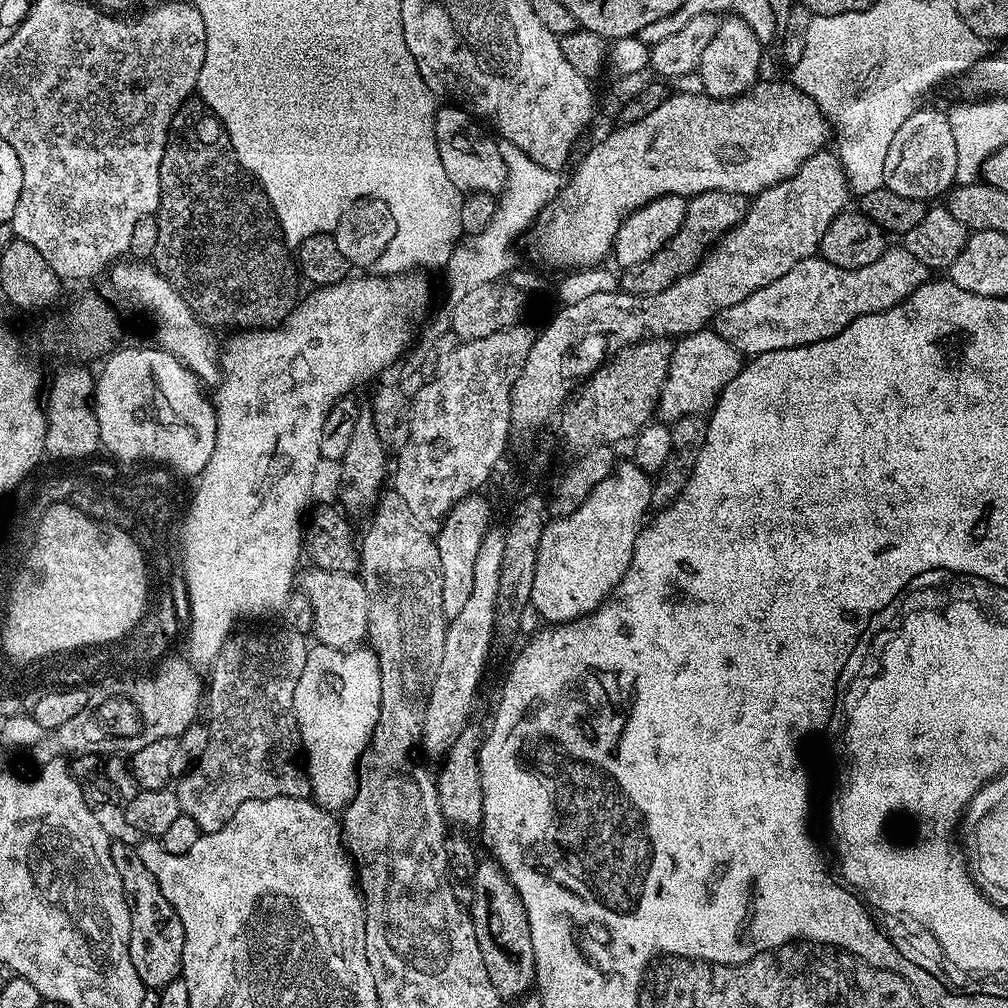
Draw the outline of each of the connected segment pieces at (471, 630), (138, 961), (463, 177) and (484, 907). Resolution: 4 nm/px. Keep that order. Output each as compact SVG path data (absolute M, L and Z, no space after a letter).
M489 530L484 535L482 547L478 550L478 558L474 561L474 587L472 587L470 598L464 603L462 611L448 621L446 643L442 649L442 666L438 666L438 678L434 678L434 686L430 690L428 701L424 703L422 752L424 748L424 752L428 756L443 758L450 750L450 746L454 746L454 742L458 742L458 734L462 734L462 730L470 723L471 716L468 715L472 712L472 703L476 700L476 690L488 660L488 650L496 633L494 614L498 606L498 570L502 562L503 545L503 531Z
M113 843L112 857L118 869L118 878L122 878L124 897L130 910L130 962L134 962L134 970L138 970L138 978L145 989L159 990L181 975L184 949L182 922L174 906L166 902L166 894L162 894L154 874L146 870L142 858L131 843Z
M448 106L452 108L437 107L436 121L434 122L434 134L436 135L436 145L438 146L438 158L442 158L442 167L446 174L450 174L450 182L462 194L500 194L503 193L504 185L507 182L509 161L504 161L504 156L500 153L501 145L495 135L487 136L484 133L485 125L471 111L460 106Z
M481 859L476 865L476 873L472 875L470 915L474 922L474 938L478 938L478 950L482 950L482 962L486 962L490 983L498 990L501 1000L515 1001L536 983L534 942L530 938L526 906L522 906L514 882L495 859Z

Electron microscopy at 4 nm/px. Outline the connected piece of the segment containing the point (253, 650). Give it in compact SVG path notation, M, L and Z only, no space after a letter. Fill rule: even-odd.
M279 627L269 632L233 631L211 665L212 681L206 684L209 742L205 753L184 776L179 777L174 788L181 813L194 818L201 833L222 830L222 826L234 818L234 810L238 810L242 802L279 796L308 798L312 795L312 784L302 763L300 731L294 714L294 690L298 678L302 678L302 666L306 666L310 640L295 628Z

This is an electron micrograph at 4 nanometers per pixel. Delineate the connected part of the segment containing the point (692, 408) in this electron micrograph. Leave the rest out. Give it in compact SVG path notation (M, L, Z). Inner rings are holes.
M716 330L690 332L675 341L668 373L662 382L658 403L659 419L664 422L680 416L694 416L711 409L720 391L736 377L742 367L742 354Z

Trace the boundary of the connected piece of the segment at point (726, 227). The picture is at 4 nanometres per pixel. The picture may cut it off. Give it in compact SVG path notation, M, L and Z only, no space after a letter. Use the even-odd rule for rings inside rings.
M710 190L691 197L686 206L686 218L682 218L682 226L662 250L658 250L646 262L642 262L633 268L625 268L619 273L619 291L629 292L635 296L648 296L652 292L662 290L670 286L678 278L682 278L687 272L692 272L696 265L704 259L704 253L716 243L720 237L725 236L729 230L748 212L749 197L737 192L723 192L722 190Z

